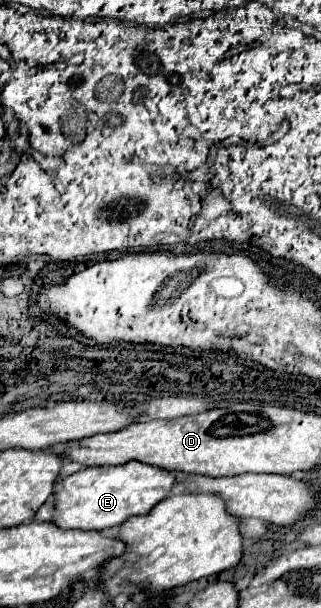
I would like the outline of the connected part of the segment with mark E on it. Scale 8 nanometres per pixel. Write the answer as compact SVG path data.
M126 463L120 467L88 467L88 469L80 469L74 475L62 479L56 485L54 491L54 509L58 511L52 517L52 523L58 525L60 529L82 529L82 531L102 531L102 529L110 529L120 525L122 521L126 521L132 515L144 515L148 513L156 503L160 503L164 497L168 497L170 489L176 485L176 477L170 471L158 469L158 467L150 467L144 463Z

